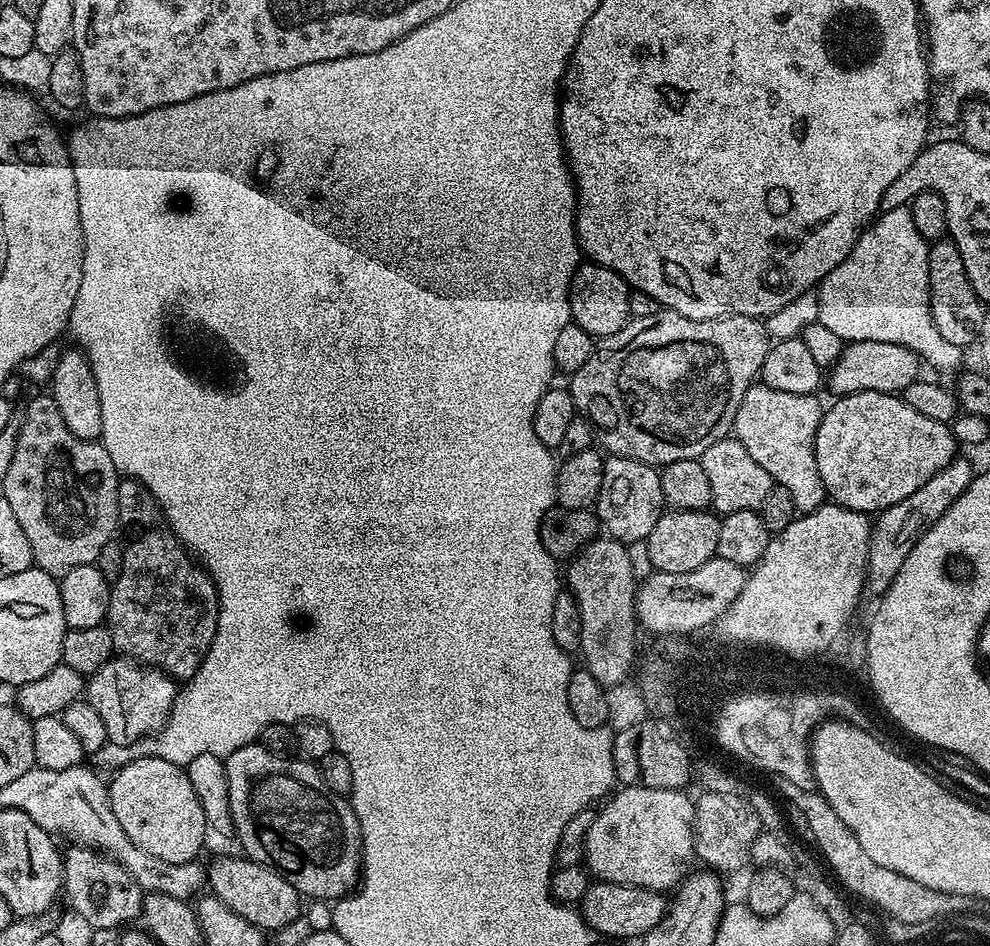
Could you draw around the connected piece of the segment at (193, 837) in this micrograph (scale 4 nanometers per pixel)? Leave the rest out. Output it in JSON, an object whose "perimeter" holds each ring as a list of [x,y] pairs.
{"perimeter":[[[144,756],[141,760],[132,760],[113,776],[116,777],[108,784],[108,797],[114,810],[114,818],[118,818],[118,826],[126,830],[126,838],[130,838],[134,846],[166,862],[181,864],[199,857],[204,835],[209,835],[210,829],[206,822],[206,814],[202,814],[202,802],[198,802],[198,794],[194,794],[194,786],[190,786],[190,778],[181,765],[171,764],[157,756]]]}

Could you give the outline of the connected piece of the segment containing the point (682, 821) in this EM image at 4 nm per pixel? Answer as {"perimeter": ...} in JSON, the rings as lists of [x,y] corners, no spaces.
{"perimeter":[[[631,786],[613,791],[603,801],[604,809],[596,812],[584,839],[583,863],[589,873],[609,884],[629,884],[662,893],[675,889],[689,875],[696,856],[696,811],[693,797],[686,793]]]}

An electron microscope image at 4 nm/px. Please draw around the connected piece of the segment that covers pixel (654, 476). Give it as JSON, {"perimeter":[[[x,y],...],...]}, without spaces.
{"perimeter":[[[608,456],[607,459],[605,459],[604,469],[602,470],[602,490],[596,499],[594,511],[596,519],[600,521],[601,529],[603,529],[609,537],[627,546],[633,546],[633,544],[638,543],[639,540],[640,543],[647,541],[650,530],[654,530],[658,518],[663,516],[666,511],[659,471],[657,471],[653,465],[644,464],[634,458]]]}

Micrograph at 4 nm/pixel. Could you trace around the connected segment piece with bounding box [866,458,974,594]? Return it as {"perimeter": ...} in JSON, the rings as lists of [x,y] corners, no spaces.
{"perimeter":[[[963,458],[952,460],[942,470],[938,470],[938,474],[934,474],[934,478],[926,482],[926,486],[918,486],[918,490],[914,490],[910,498],[902,498],[902,502],[885,508],[875,517],[868,551],[866,580],[871,591],[873,588],[876,594],[883,594],[890,587],[898,570],[902,570],[902,562],[906,562],[910,550],[914,550],[914,546],[920,540],[920,533],[925,532],[934,522],[938,522],[942,514],[946,514],[951,504],[968,489],[973,475],[974,467],[972,468],[970,461]]]}

